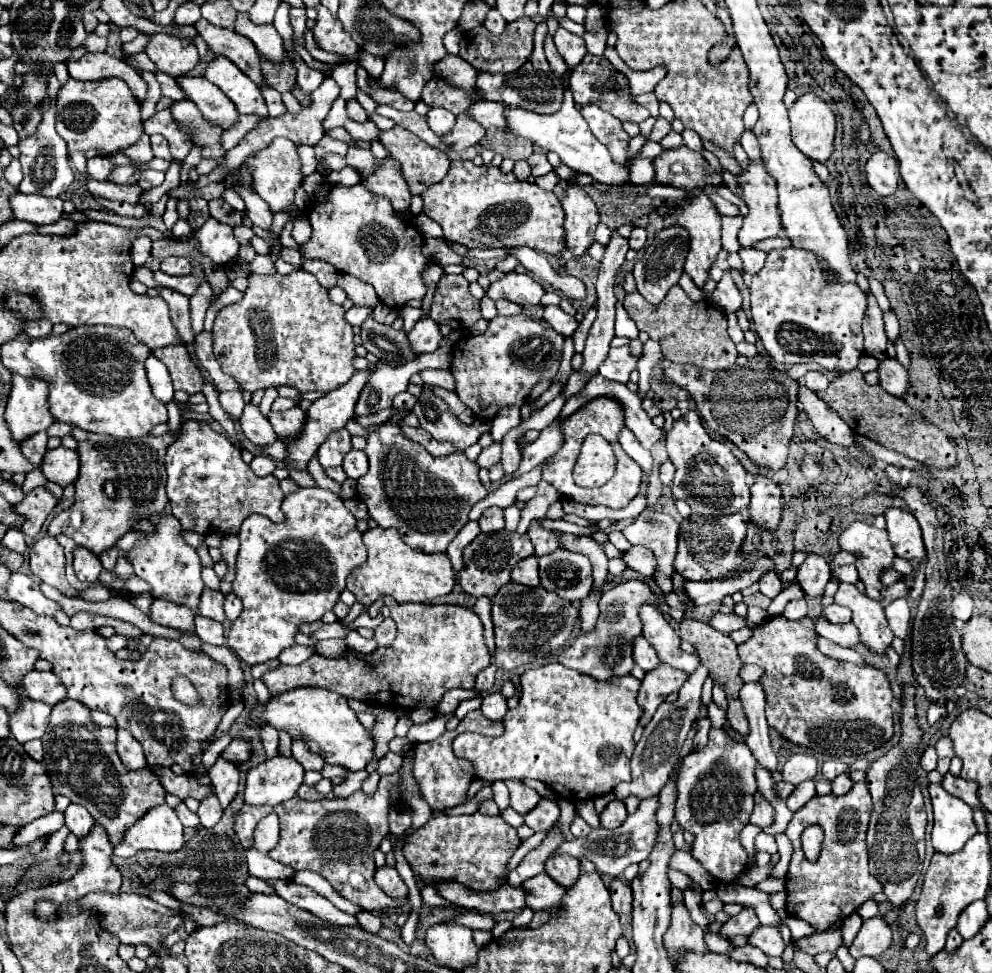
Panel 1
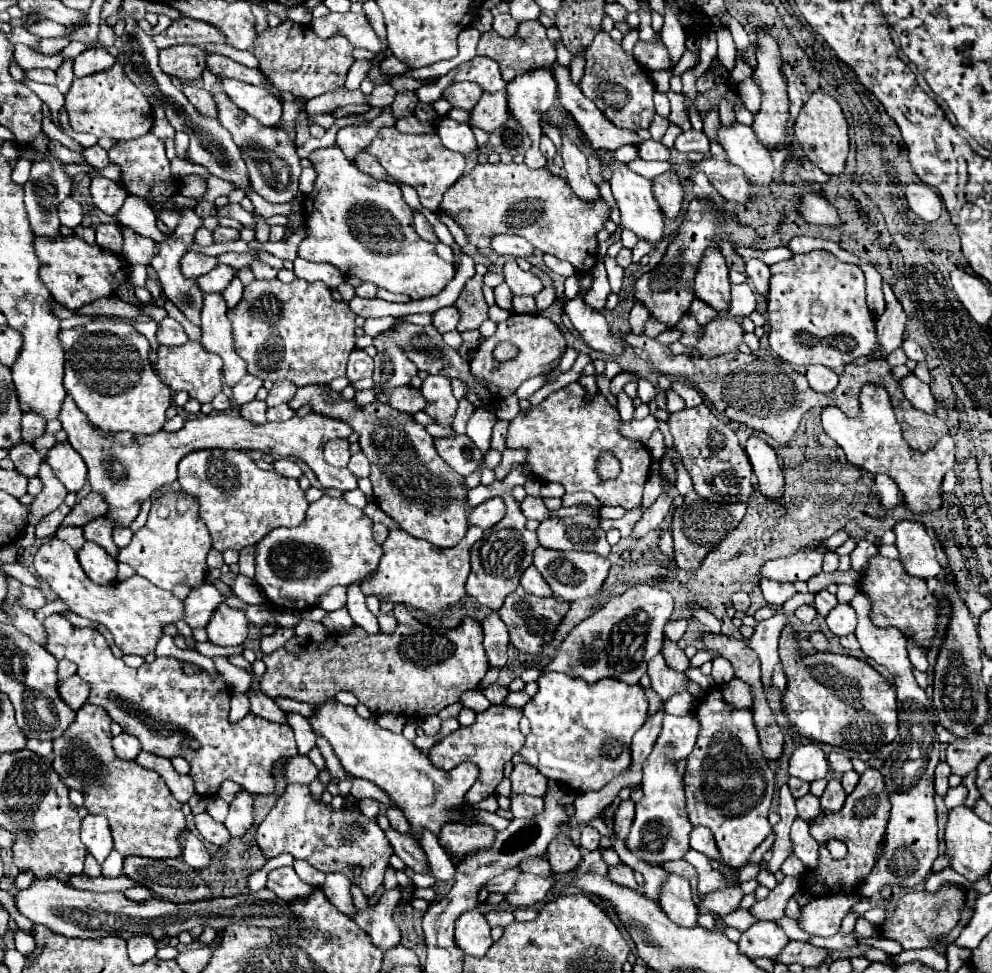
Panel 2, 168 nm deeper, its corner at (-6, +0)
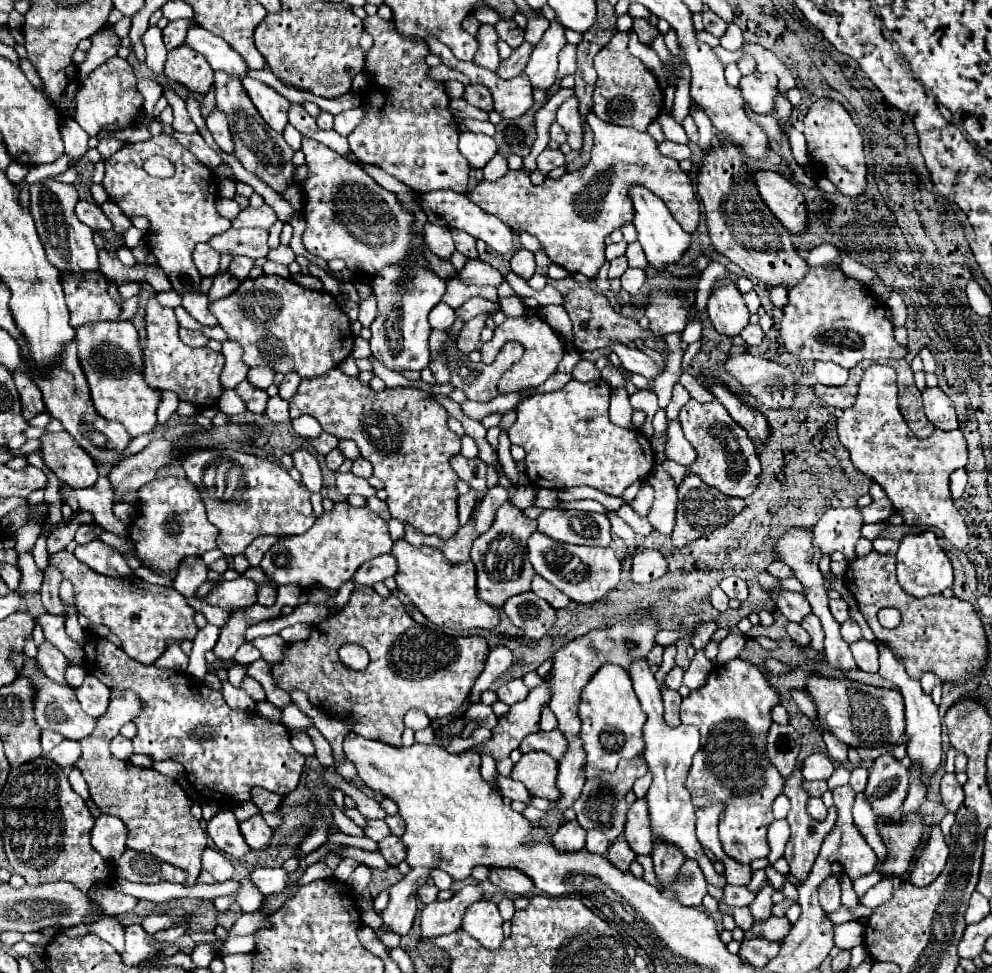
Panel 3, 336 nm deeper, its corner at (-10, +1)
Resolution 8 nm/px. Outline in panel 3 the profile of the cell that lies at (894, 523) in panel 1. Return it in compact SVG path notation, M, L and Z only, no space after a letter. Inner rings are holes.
M934 532L906 534L900 540L896 560L898 560L898 582L912 596L922 598L930 594L942 594L946 588L952 586L952 564L944 550L938 546L938 538L934 536Z

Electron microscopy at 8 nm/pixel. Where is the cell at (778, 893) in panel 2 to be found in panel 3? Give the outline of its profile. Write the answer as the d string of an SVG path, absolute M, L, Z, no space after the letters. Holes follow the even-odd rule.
M796 768L796 772L792 772L792 776L786 780L786 786L784 786L784 794L788 796L792 808L788 812L788 824L790 824L790 840L786 842L786 854L784 858L788 860L788 866L790 866L790 876L794 876L798 882L804 882L810 874L810 868L820 852L820 846L822 846L822 840L828 836L828 832L832 830L834 826L834 820L836 820L836 808L832 806L830 808L830 816L822 822L816 822L808 812L806 812L806 800L808 800L808 794L802 792L800 788L800 782L802 782L802 774L800 774L800 768Z

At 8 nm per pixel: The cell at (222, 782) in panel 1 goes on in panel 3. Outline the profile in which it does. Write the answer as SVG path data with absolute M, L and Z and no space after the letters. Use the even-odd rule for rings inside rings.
M252 814L248 820L240 822L240 834L244 836L246 844L252 848L264 848L270 844L272 828L264 822L262 814Z

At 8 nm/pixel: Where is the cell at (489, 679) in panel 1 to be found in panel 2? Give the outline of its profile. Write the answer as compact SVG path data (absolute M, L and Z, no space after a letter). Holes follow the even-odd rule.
M494 683L494 685L486 687L482 693L488 697L488 701L490 701L492 705L502 705L502 703L506 701L506 695L508 695L510 691L508 691L508 687L500 687L498 683Z

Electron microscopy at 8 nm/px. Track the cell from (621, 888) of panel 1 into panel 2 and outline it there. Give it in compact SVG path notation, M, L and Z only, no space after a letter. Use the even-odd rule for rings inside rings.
M620 863L616 867L610 867L608 869L608 877L618 885L624 885L624 887L630 887L630 889L638 889L638 883L634 879L634 871L624 863Z

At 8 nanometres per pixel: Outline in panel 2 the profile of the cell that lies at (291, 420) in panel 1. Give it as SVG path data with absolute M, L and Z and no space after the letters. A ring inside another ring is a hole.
M276 405L266 411L268 421L286 421L286 419L292 419L292 415L296 415L296 413L290 411L288 405Z

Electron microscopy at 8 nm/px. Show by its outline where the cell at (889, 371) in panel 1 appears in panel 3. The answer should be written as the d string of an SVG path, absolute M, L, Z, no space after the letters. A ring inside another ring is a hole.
M926 388L922 392L924 412L928 420L940 430L954 430L958 428L958 418L950 398L940 388Z

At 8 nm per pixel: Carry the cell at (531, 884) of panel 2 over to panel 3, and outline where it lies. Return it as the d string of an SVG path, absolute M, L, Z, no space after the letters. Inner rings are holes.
M492 870L490 882L512 896L528 896L534 890L534 882L520 870Z

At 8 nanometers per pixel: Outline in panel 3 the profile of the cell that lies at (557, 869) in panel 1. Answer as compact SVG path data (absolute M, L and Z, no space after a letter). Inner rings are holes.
M566 822L552 836L552 844L558 852L578 852L584 848L584 838L586 838L586 830L582 830L578 822Z

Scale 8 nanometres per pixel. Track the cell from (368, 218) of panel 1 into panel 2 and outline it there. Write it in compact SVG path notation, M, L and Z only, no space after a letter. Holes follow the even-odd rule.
M326 147L316 149L308 155L314 163L316 183L314 191L304 197L304 223L306 223L306 237L298 247L298 257L306 261L326 261L336 265L346 277L358 277L360 281L370 281L376 287L388 289L390 293L402 293L410 299L426 299L438 295L448 281L454 277L456 267L454 263L446 263L438 257L436 245L424 241L412 223L412 209L406 205L402 191L396 185L386 181L376 181L372 175L362 173L352 161L344 157L340 147Z

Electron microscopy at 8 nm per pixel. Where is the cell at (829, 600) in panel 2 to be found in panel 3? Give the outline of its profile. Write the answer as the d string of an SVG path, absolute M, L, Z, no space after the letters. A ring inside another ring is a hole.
M832 598L830 600L830 612L832 612L832 616L836 618L836 622L846 622L848 620L848 606L846 606L846 602L842 600L842 598Z

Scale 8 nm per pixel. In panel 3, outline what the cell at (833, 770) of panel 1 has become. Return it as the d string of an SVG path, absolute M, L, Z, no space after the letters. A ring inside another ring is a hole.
M824 732L824 742L826 742L828 754L832 756L832 760L836 760L838 764L848 762L848 746L844 742L840 742L836 736L832 736L828 732Z

